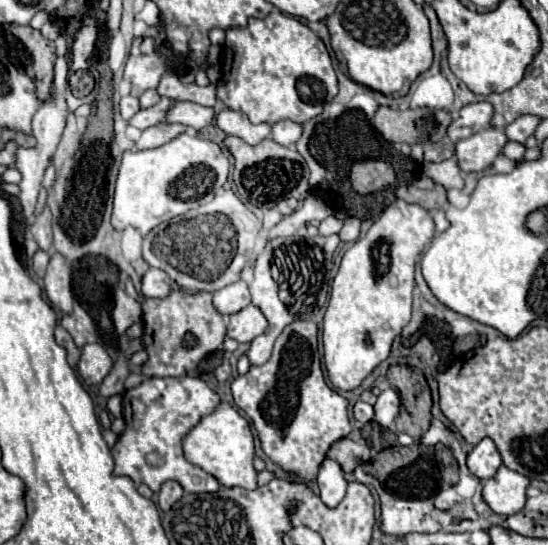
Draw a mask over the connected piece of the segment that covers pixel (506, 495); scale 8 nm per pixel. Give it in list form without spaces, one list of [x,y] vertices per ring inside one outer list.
[[[500,466],[498,472],[482,482],[482,496],[486,504],[502,516],[518,514],[526,504],[526,488],[530,486],[530,478]]]

